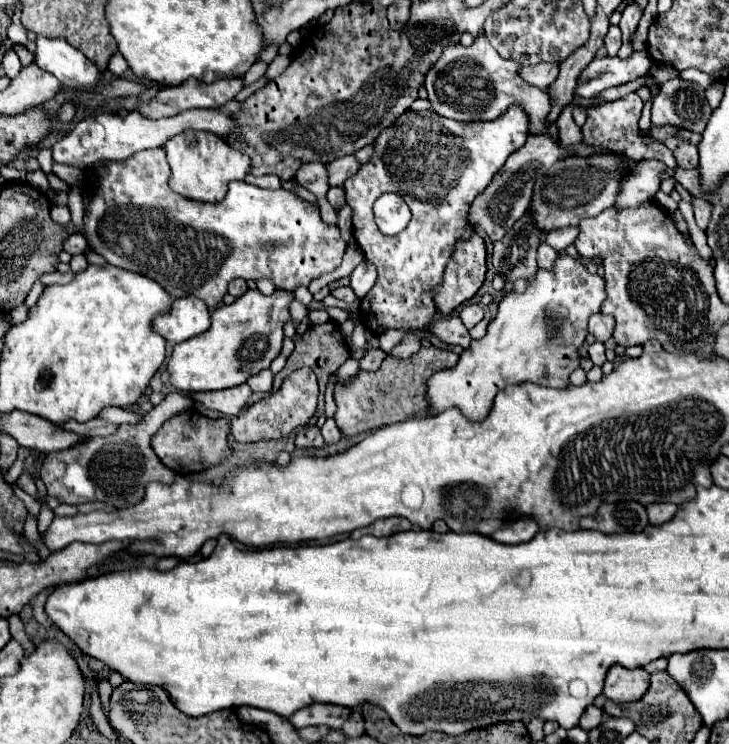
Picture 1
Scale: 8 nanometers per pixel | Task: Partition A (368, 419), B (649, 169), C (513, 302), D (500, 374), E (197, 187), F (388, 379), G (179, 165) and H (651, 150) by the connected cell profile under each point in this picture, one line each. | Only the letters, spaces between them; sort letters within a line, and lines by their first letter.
A F
B
C D
E G
H

